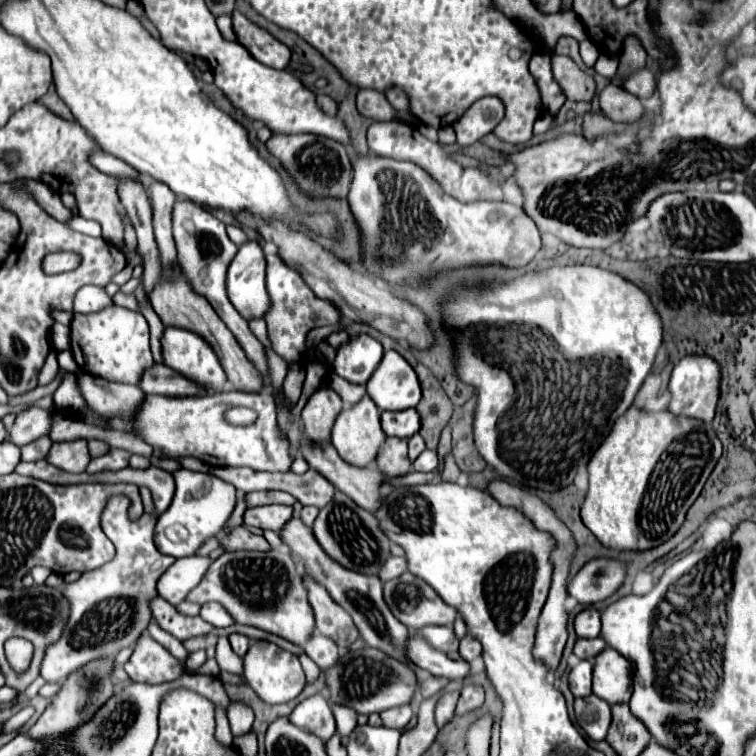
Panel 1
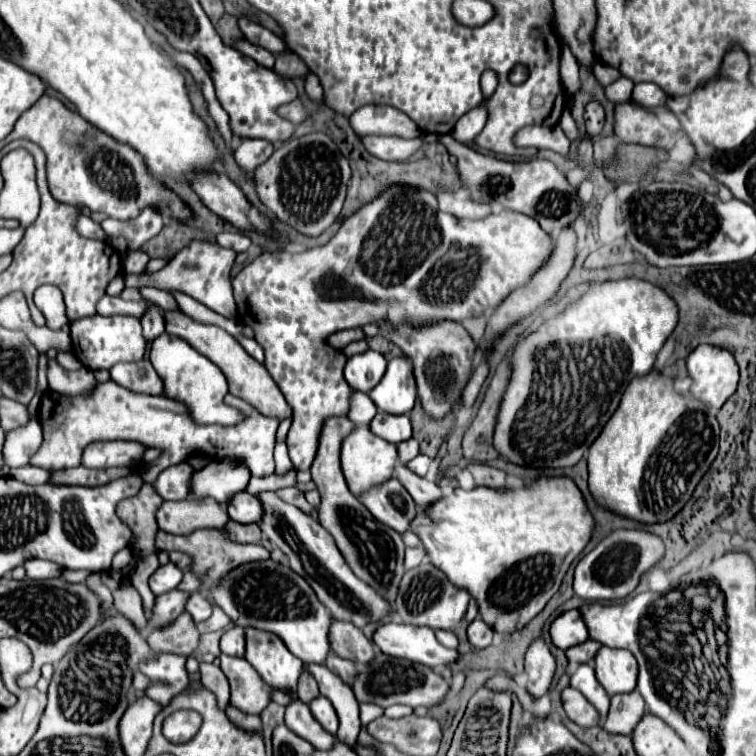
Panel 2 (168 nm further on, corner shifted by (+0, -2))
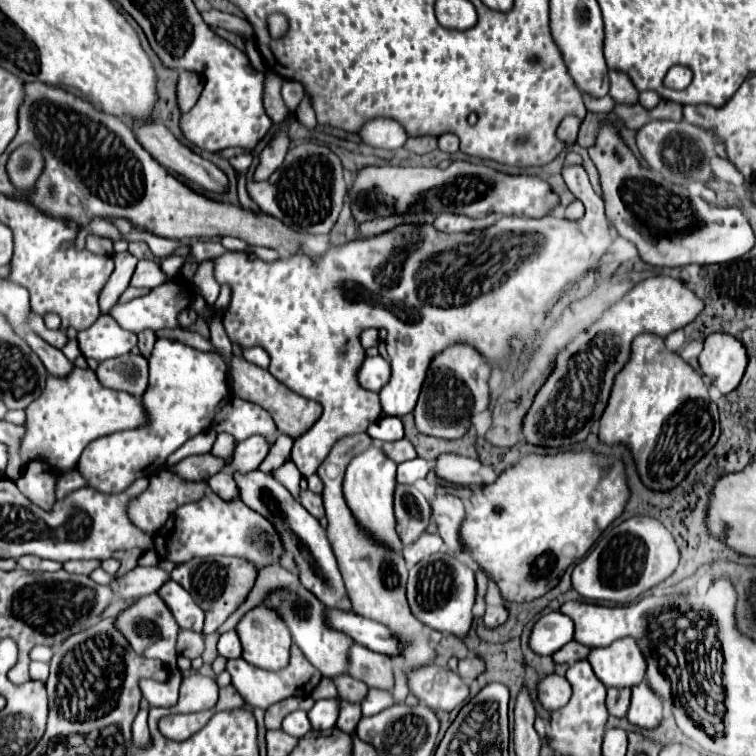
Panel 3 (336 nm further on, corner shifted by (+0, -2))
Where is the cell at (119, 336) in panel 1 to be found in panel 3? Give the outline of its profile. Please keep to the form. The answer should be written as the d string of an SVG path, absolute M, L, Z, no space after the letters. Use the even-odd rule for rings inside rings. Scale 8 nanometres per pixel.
M102 315L92 327L78 333L78 345L86 359L106 361L130 353L136 347L136 335L122 329L114 317Z

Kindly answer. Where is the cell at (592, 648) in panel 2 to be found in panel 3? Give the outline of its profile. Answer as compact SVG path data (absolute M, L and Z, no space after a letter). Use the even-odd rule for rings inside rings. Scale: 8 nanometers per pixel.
M570 641L568 645L560 647L560 651L556 651L552 655L552 659L554 659L554 663L568 663L568 665L572 665L572 663L576 663L580 659L586 659L588 653L590 653L590 649L586 645Z

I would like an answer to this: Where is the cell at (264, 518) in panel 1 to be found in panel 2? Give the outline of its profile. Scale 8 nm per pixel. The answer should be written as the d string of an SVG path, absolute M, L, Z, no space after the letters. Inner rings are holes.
M242 491L232 497L228 503L228 515L232 521L250 525L250 523L260 523L260 515L264 515L264 509L260 505L260 499Z

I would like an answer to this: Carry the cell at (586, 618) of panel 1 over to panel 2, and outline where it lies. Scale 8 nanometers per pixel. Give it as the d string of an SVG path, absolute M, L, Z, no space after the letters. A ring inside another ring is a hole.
M578 609L562 613L552 625L550 625L552 643L560 649L570 649L574 645L580 645L590 639L590 633L586 629L586 623L582 619L582 613Z

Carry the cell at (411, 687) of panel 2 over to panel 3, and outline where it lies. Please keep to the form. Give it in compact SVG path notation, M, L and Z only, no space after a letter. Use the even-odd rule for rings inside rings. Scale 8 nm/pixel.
M426 665L410 671L408 683L410 691L434 711L452 711L470 695L470 689L460 675L440 665Z

